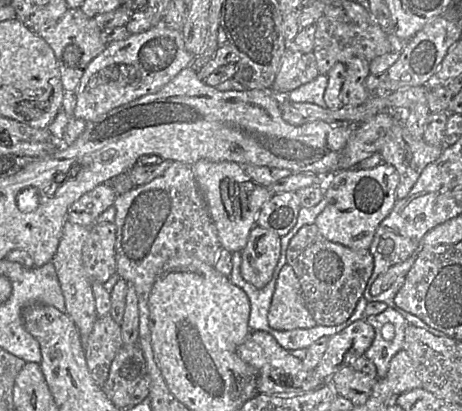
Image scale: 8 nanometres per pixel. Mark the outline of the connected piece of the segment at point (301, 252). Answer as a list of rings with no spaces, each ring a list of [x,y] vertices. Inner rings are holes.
[[[314,224],[302,227],[291,239],[286,261],[300,281],[308,311],[320,326],[336,326],[352,316],[374,269],[374,257],[369,249],[355,251],[331,242],[321,235]]]

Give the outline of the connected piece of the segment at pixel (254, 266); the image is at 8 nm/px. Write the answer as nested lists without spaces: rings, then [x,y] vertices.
[[[255,226],[240,255],[242,278],[257,288],[264,288],[272,279],[279,262],[281,237],[273,231]]]

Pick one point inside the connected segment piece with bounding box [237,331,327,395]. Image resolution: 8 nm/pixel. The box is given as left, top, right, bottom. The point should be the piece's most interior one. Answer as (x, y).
(280, 372)

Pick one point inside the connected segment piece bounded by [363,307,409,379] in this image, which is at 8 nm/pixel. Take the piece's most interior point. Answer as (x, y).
(390, 325)

